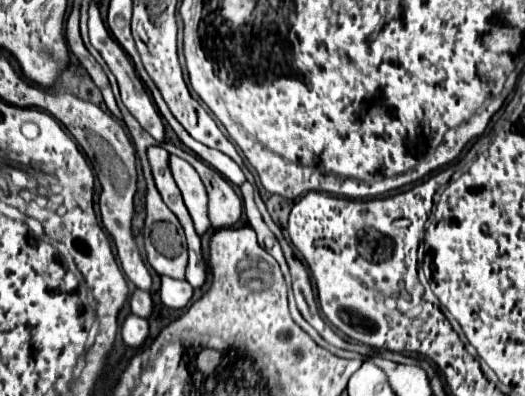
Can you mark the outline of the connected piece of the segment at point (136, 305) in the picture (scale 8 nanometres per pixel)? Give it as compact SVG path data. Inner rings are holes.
M137 288L131 292L129 296L129 308L133 314L141 316L141 318L147 318L151 314L151 308L153 308L153 300L151 300L151 294Z

